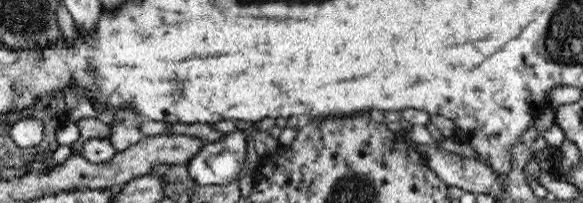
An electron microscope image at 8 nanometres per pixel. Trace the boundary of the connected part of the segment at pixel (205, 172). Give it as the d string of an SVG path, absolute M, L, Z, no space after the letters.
M235 130L221 137L217 142L206 142L203 148L187 163L188 175L195 184L201 186L224 185L243 176L243 164L247 156L247 135L243 130Z

